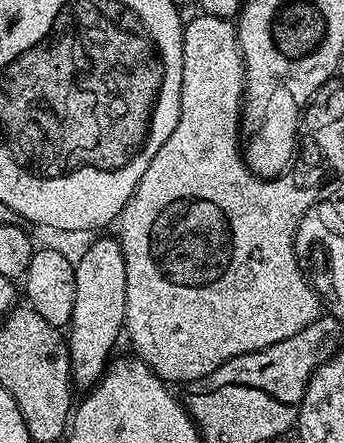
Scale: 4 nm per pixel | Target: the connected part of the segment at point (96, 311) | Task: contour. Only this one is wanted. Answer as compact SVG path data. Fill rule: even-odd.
M102 237L99 241L94 241L82 253L82 258L77 258L74 266L74 278L76 279L76 303L72 307L72 319L68 326L68 344L70 346L70 380L75 386L86 385L85 387L93 387L102 380L104 370L111 360L112 352L110 348L118 341L118 336L121 338L124 333L124 326L126 323L126 276L124 275L124 255L120 243L113 237Z

